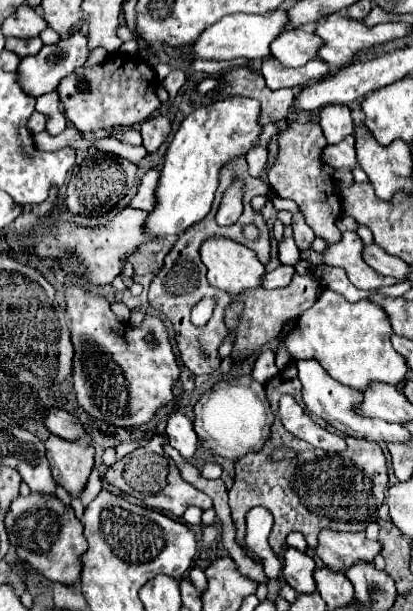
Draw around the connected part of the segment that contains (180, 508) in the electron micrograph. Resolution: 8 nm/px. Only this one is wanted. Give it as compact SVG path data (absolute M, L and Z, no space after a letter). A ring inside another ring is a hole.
M155 435L147 445L137 447L133 453L129 453L127 457L123 457L115 465L111 465L105 471L103 479L109 485L115 485L117 489L121 489L123 493L135 497L143 507L165 511L165 513L171 513L175 517L183 517L183 513L185 513L185 509L189 505L197 505L201 509L209 509L211 507L211 497L207 497L203 491L195 489L187 481L183 481L175 461L161 447L163 443L165 443L165 437L163 435Z

